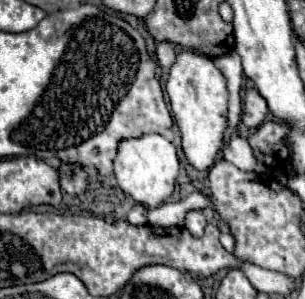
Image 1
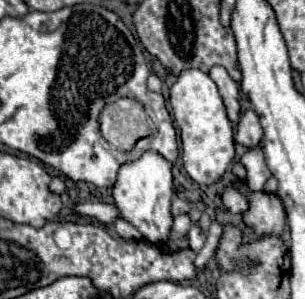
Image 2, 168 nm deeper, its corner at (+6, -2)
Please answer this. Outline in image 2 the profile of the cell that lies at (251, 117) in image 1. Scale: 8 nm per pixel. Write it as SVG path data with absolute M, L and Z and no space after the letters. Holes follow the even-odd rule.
M246 110L246 114L242 114L238 126L236 126L236 142L246 146L246 148L256 148L262 140L262 126L258 122L258 116L254 110Z

